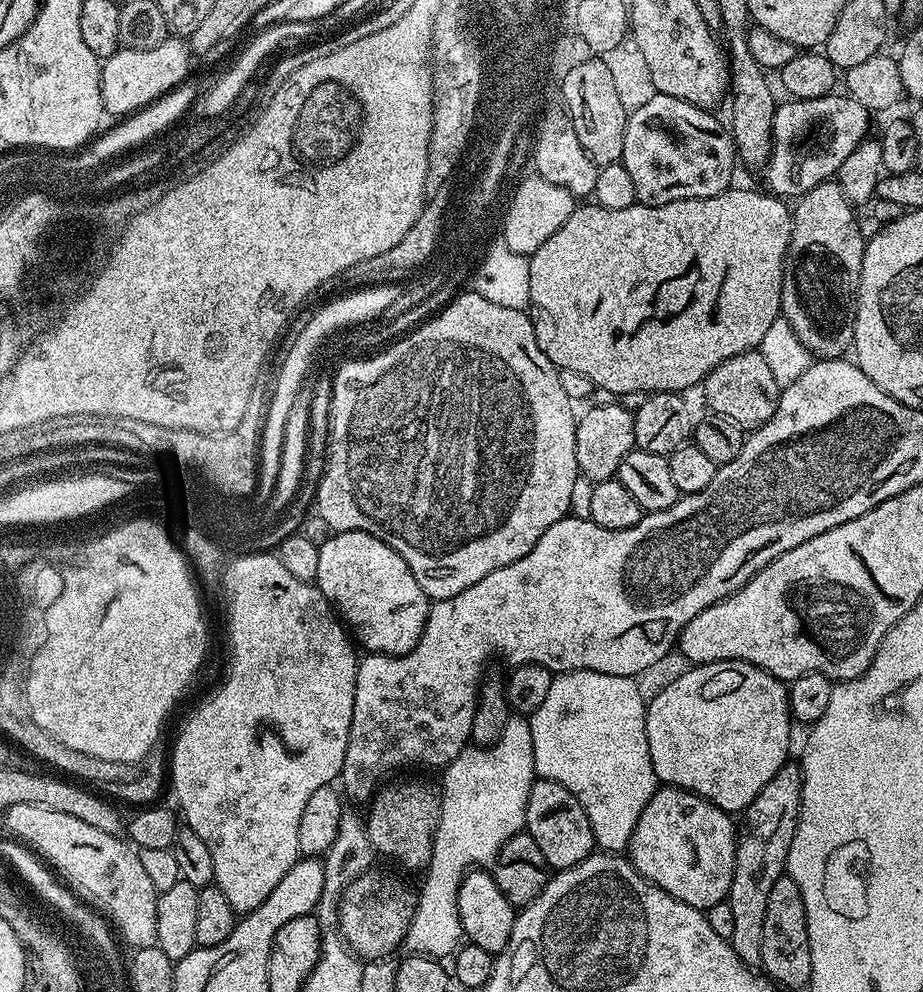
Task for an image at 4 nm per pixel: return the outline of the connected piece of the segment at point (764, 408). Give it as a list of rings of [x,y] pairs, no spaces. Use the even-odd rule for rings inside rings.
[[[763,351],[743,352],[734,358],[724,360],[702,381],[704,396],[713,413],[725,416],[739,428],[755,430],[769,420],[780,401],[781,381],[770,370]]]

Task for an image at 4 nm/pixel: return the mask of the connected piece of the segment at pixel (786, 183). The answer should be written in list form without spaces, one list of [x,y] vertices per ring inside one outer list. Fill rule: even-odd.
[[[846,94],[809,100],[785,99],[774,114],[772,153],[762,169],[767,191],[781,198],[799,198],[823,180],[833,179],[842,162],[869,135],[868,119],[868,108]]]

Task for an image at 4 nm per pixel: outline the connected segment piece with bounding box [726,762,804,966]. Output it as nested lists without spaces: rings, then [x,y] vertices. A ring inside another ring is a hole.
[[[799,763],[783,764],[778,770],[778,774],[774,774],[774,778],[770,778],[770,782],[766,782],[766,786],[762,786],[762,790],[758,790],[758,798],[754,798],[754,802],[750,802],[750,806],[742,813],[744,825],[741,823],[738,828],[734,878],[728,891],[726,903],[734,914],[734,934],[730,943],[740,961],[749,966],[756,966],[760,963],[762,922],[766,922],[766,898],[770,898],[770,890],[774,890],[774,882],[778,882],[778,878],[785,875],[788,866],[790,842],[794,842],[794,830],[798,826],[798,818],[800,817],[803,781]]]

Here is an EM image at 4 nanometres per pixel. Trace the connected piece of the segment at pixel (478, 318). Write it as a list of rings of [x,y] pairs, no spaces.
[[[469,290],[469,292],[461,291],[456,299],[451,300],[442,311],[437,312],[432,317],[432,320],[432,323],[428,327],[423,325],[414,327],[405,336],[404,344],[393,346],[392,352],[387,352],[384,356],[380,356],[380,360],[372,360],[360,364],[348,364],[348,368],[344,368],[344,372],[340,372],[339,378],[331,381],[330,400],[332,400],[332,405],[329,403],[326,408],[328,454],[324,466],[324,475],[321,476],[320,486],[316,489],[314,508],[318,515],[328,523],[328,527],[333,533],[365,532],[389,544],[410,566],[410,570],[414,574],[418,586],[422,586],[422,590],[428,596],[429,601],[435,602],[445,600],[446,598],[455,598],[458,594],[462,594],[462,590],[474,586],[474,582],[482,582],[482,578],[486,578],[486,574],[490,574],[494,569],[510,566],[510,562],[518,562],[518,558],[522,558],[526,554],[530,554],[530,550],[534,550],[538,538],[542,538],[542,534],[546,534],[546,530],[550,530],[550,526],[554,526],[554,522],[563,520],[565,516],[569,515],[570,494],[574,491],[574,482],[578,475],[576,466],[576,422],[578,412],[572,409],[575,408],[574,401],[568,397],[566,390],[562,390],[560,369],[554,366],[554,362],[550,362],[550,358],[546,358],[546,354],[542,354],[542,346],[538,346],[538,338],[534,334],[532,318],[527,311],[511,308],[510,306],[498,306],[494,302],[490,302],[485,296],[480,295],[479,292]]]

